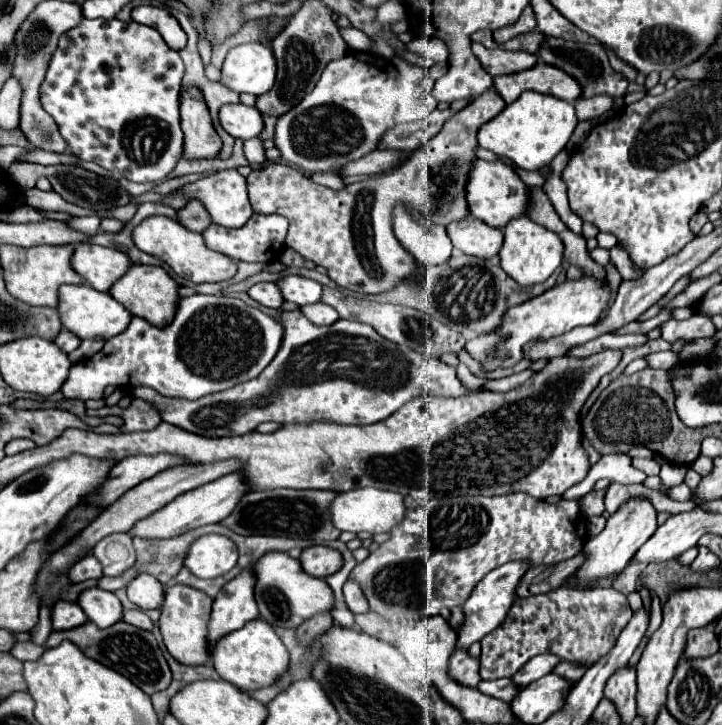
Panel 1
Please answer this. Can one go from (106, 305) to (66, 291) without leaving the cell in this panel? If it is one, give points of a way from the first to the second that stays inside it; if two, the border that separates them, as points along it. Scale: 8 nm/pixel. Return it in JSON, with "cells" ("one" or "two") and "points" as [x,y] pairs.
{"cells":"one","points":[[90,295]]}

